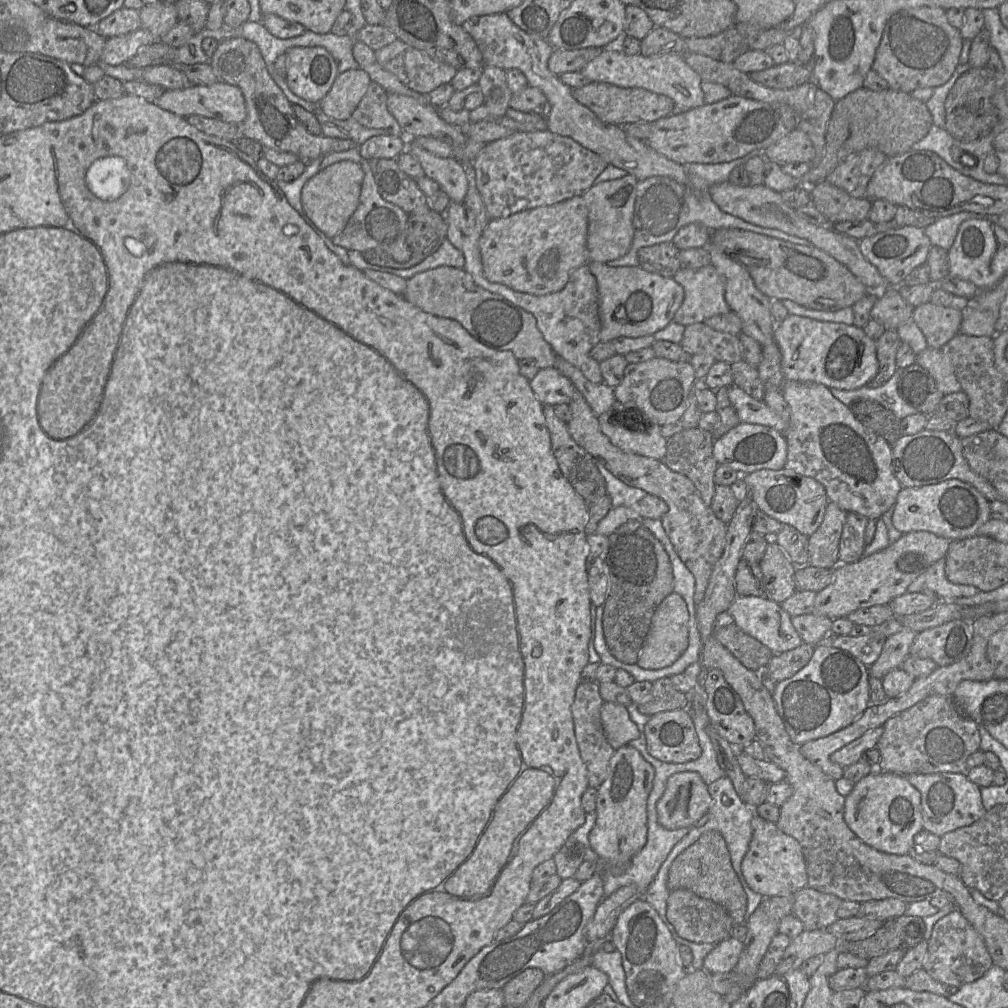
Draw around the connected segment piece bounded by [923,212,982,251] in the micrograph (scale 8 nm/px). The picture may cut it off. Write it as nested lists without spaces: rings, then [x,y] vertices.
[[[959,212],[945,217],[940,217],[923,229],[932,246],[938,246],[948,251],[957,235],[960,225],[969,219],[982,217],[971,212]]]

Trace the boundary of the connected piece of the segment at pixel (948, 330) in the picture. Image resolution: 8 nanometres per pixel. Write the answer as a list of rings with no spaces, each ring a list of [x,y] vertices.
[[[929,301],[914,308],[912,319],[923,333],[928,347],[941,349],[959,333],[962,311]]]

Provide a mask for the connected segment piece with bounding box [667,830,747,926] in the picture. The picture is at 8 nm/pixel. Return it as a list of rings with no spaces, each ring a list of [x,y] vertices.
[[[716,830],[704,832],[694,844],[675,858],[668,872],[667,887],[670,891],[687,889],[720,904],[727,910],[735,926],[745,924],[747,895],[733,869],[727,843]]]

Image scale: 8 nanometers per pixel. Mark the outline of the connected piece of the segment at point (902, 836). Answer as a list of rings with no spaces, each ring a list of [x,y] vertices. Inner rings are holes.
[[[875,768],[856,782],[850,795],[845,798],[844,820],[850,830],[870,847],[888,854],[908,855],[915,845],[915,834],[923,829],[921,794],[904,776]]]

